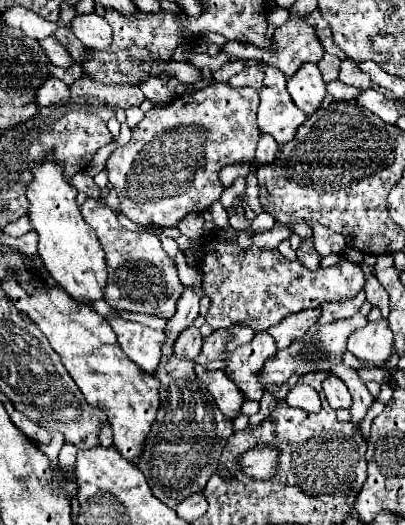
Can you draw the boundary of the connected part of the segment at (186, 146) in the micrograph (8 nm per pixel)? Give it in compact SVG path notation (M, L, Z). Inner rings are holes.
M214 82L202 90L180 94L164 106L148 110L144 120L132 130L132 140L118 146L106 162L108 180L120 198L124 216L142 226L176 226L190 212L204 212L210 208L224 192L218 182L218 170L226 164L254 160L260 136L260 128L256 124L258 102L258 92L252 88L234 90L228 84Z

